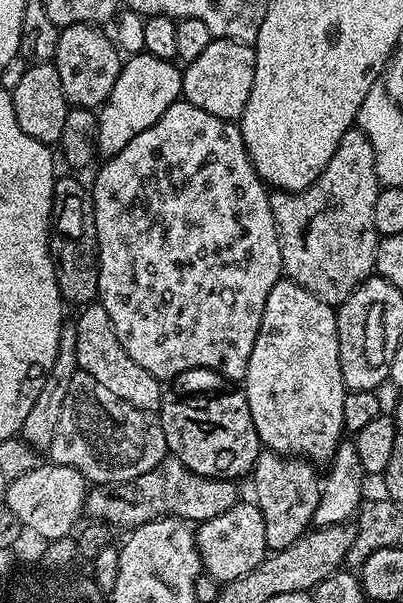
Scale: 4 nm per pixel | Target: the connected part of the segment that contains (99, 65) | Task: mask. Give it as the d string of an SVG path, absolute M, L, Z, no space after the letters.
M71 24L60 28L55 65L62 78L62 94L74 108L99 109L106 102L120 73L121 53L107 31L90 24Z

